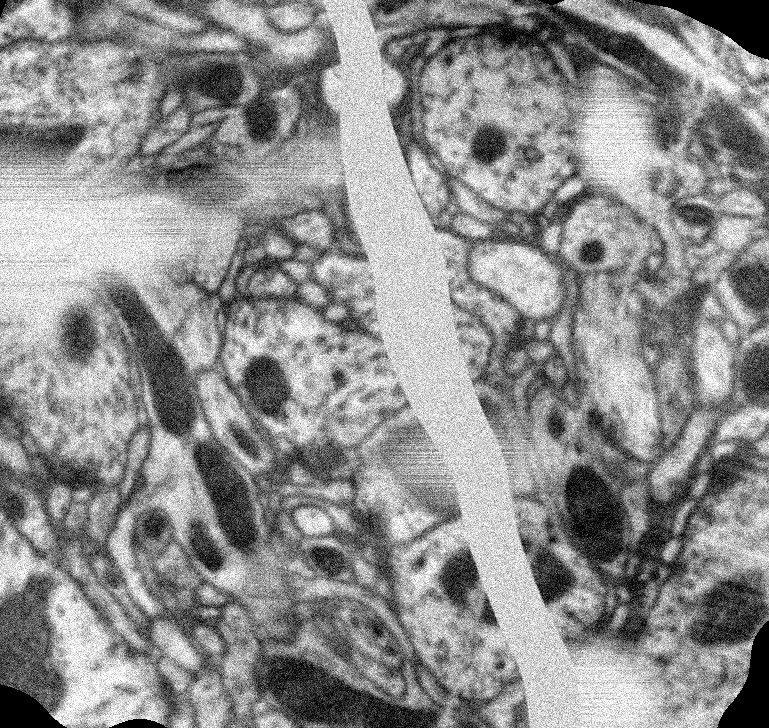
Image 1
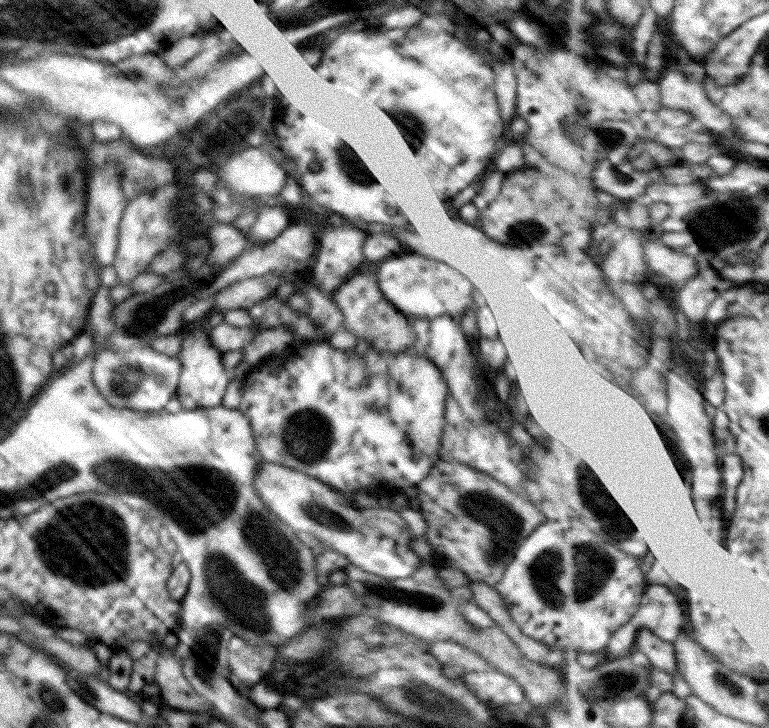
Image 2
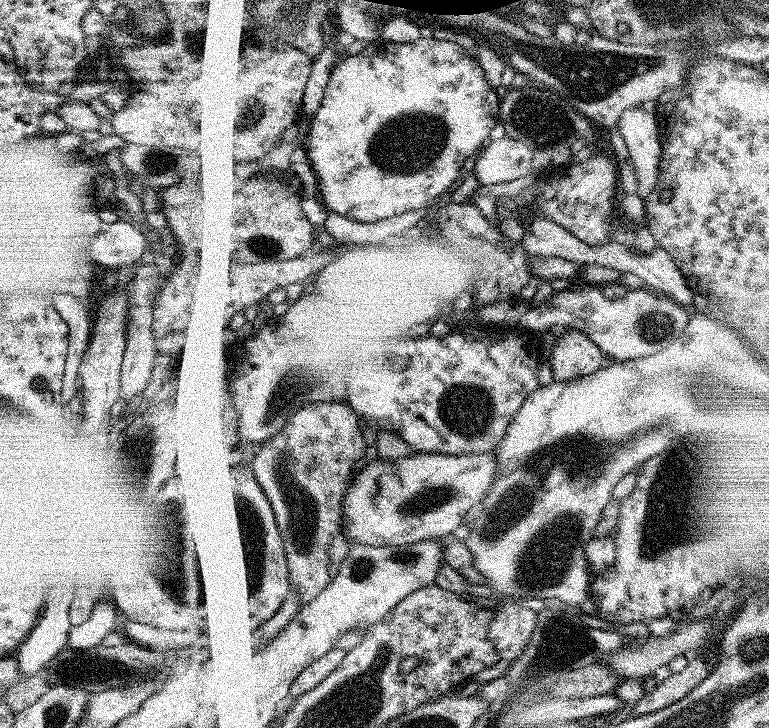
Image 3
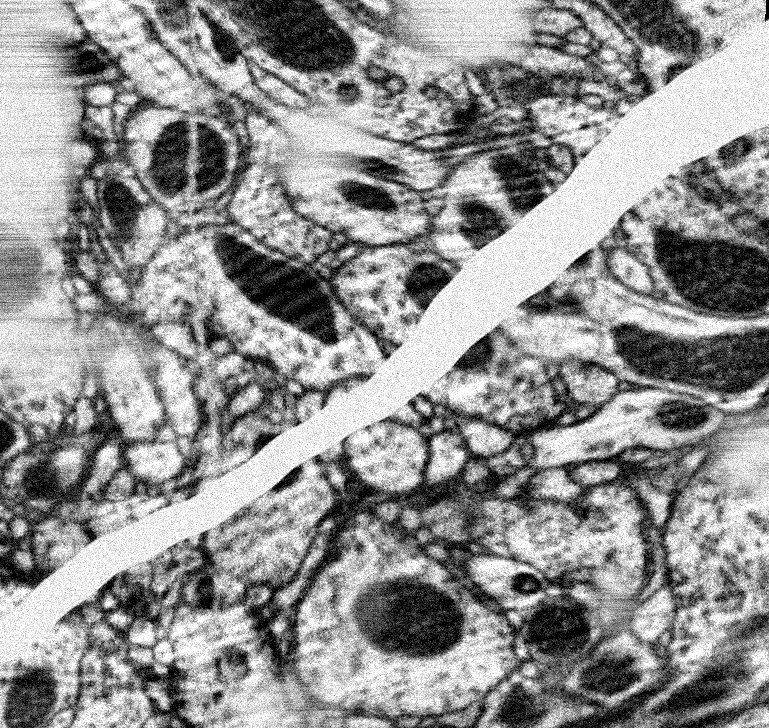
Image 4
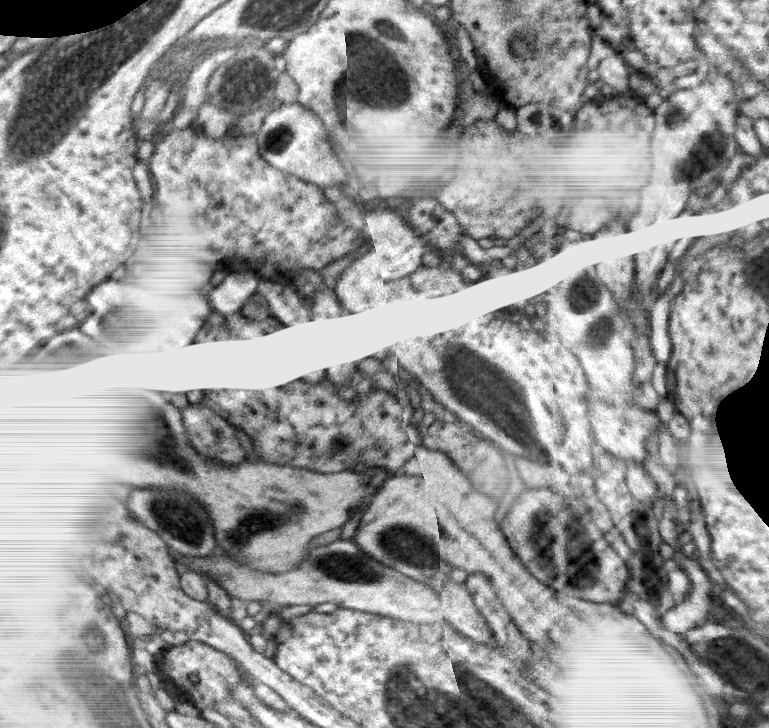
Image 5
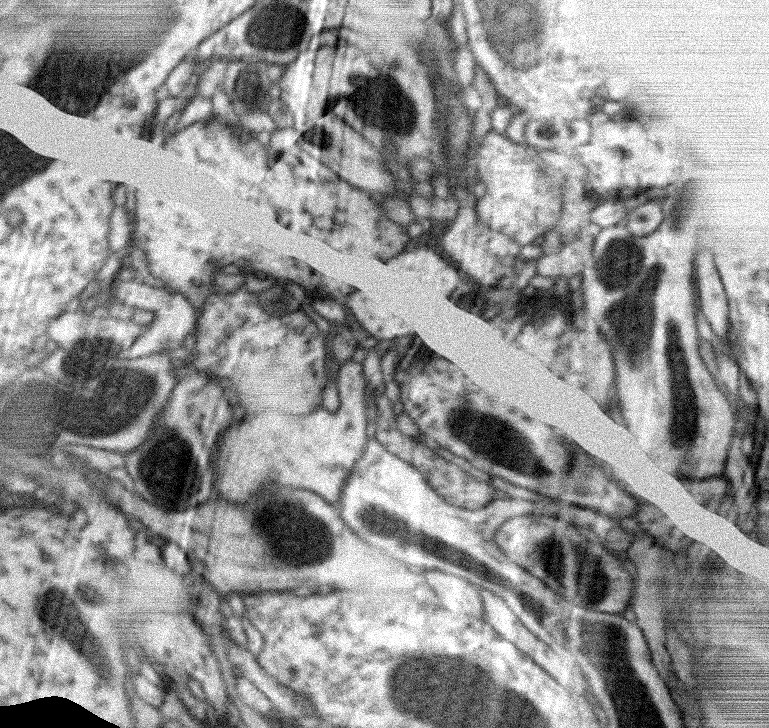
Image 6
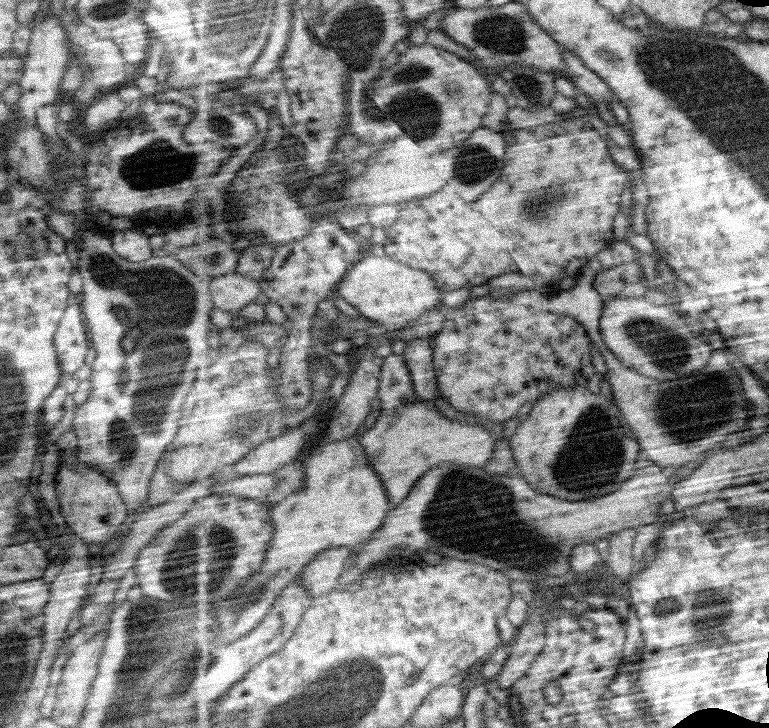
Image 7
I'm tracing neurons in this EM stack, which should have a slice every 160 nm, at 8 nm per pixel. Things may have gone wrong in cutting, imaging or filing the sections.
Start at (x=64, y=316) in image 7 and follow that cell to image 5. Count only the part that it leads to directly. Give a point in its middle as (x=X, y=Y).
(x=663, y=347)

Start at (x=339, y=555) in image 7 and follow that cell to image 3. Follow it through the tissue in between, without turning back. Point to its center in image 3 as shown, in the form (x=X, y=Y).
(x=318, y=671)

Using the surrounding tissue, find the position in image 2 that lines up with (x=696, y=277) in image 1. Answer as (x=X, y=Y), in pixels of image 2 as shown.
(x=645, y=226)

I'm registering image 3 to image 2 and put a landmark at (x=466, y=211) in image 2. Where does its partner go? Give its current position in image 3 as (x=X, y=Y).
(x=322, y=228)

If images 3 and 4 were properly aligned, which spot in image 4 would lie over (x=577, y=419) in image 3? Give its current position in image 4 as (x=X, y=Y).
(x=590, y=341)

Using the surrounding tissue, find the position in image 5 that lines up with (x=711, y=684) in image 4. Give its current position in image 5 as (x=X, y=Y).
(x=77, y=74)

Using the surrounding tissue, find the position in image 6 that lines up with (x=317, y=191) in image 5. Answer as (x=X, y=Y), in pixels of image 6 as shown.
(x=349, y=187)

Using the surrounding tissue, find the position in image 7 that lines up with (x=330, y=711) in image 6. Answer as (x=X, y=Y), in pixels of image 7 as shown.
(x=429, y=679)

